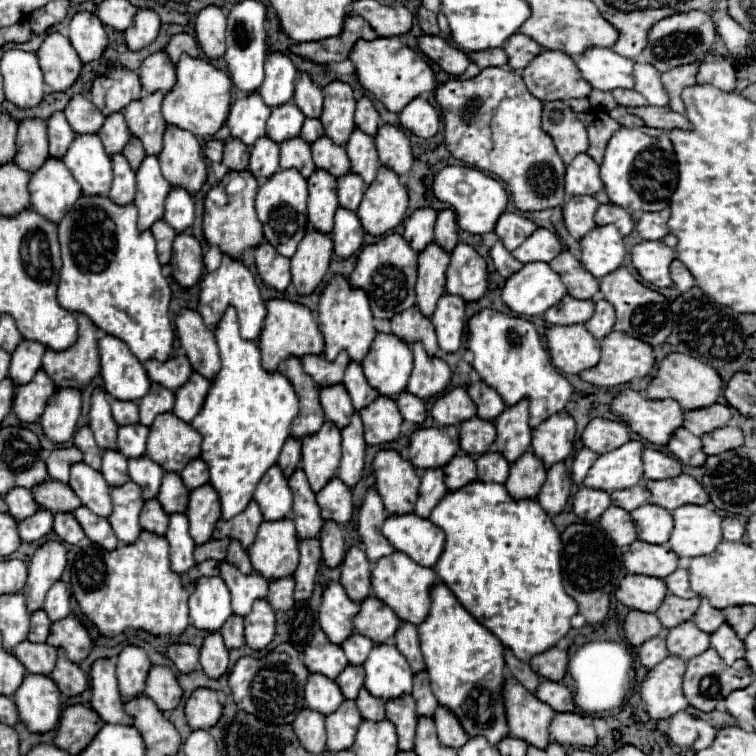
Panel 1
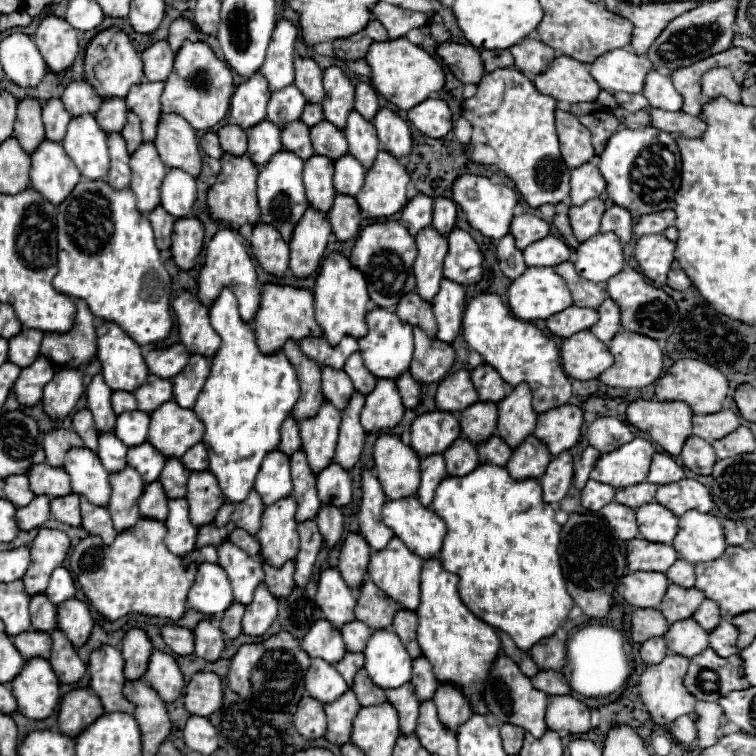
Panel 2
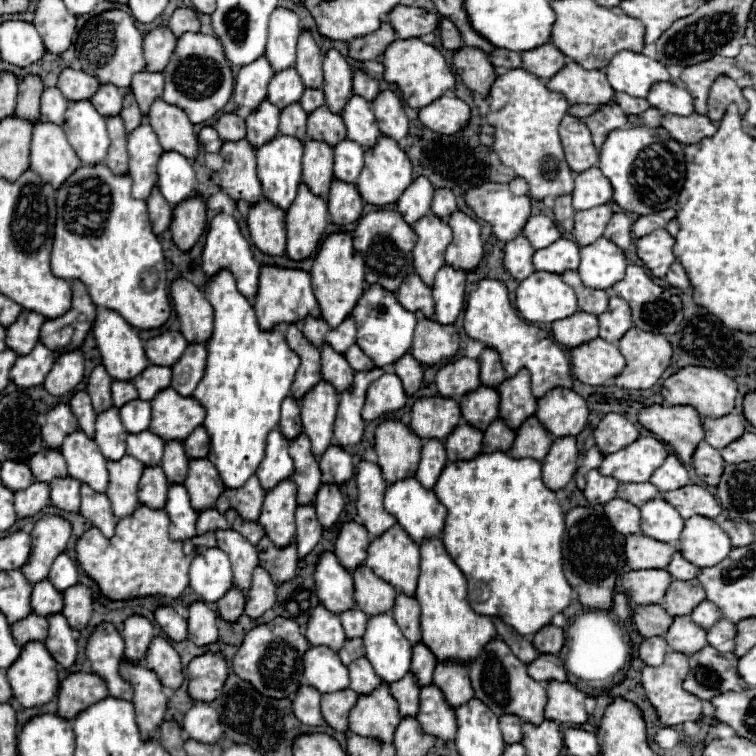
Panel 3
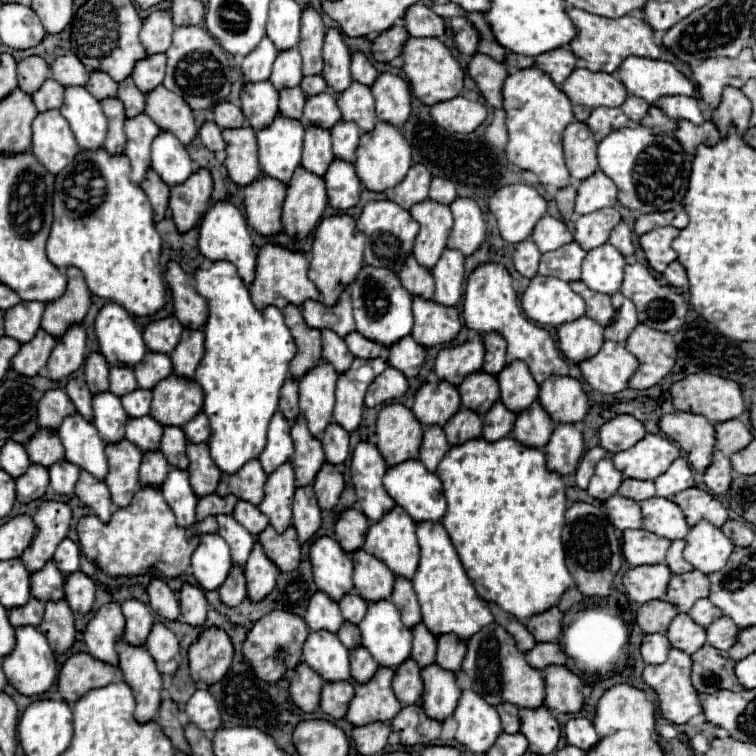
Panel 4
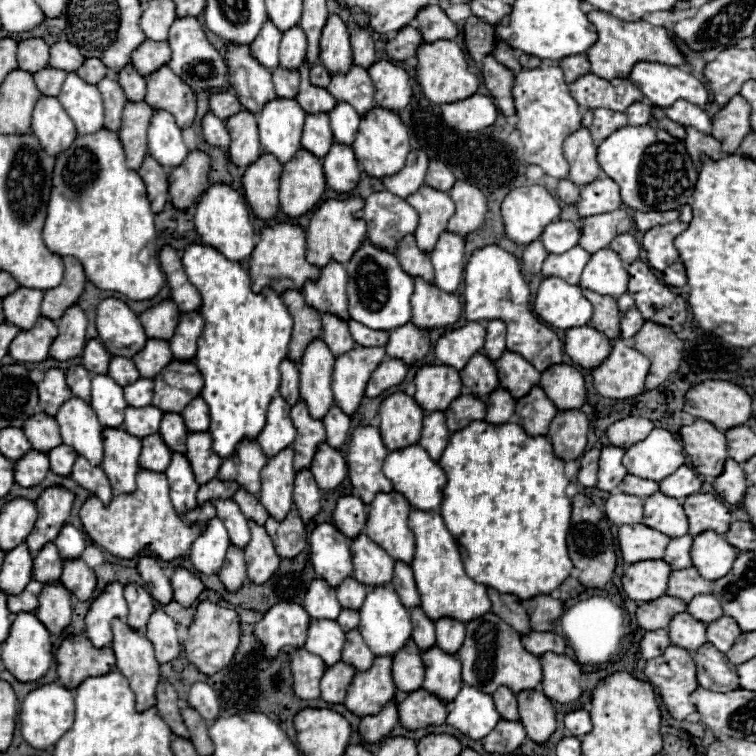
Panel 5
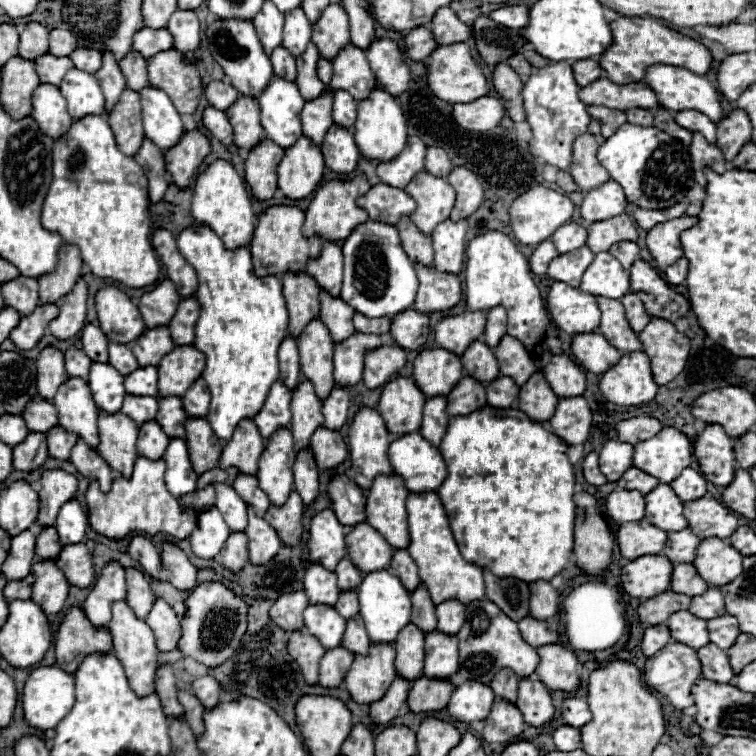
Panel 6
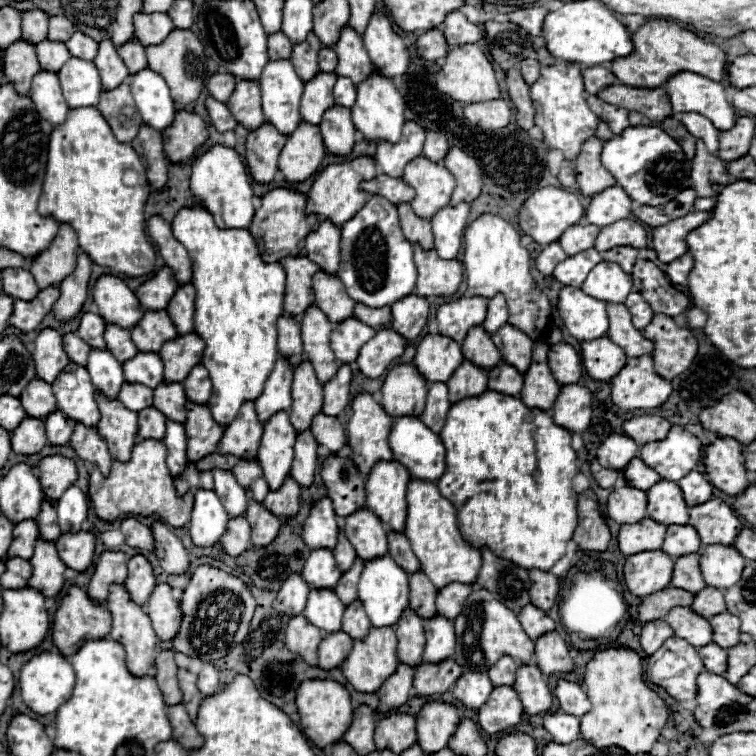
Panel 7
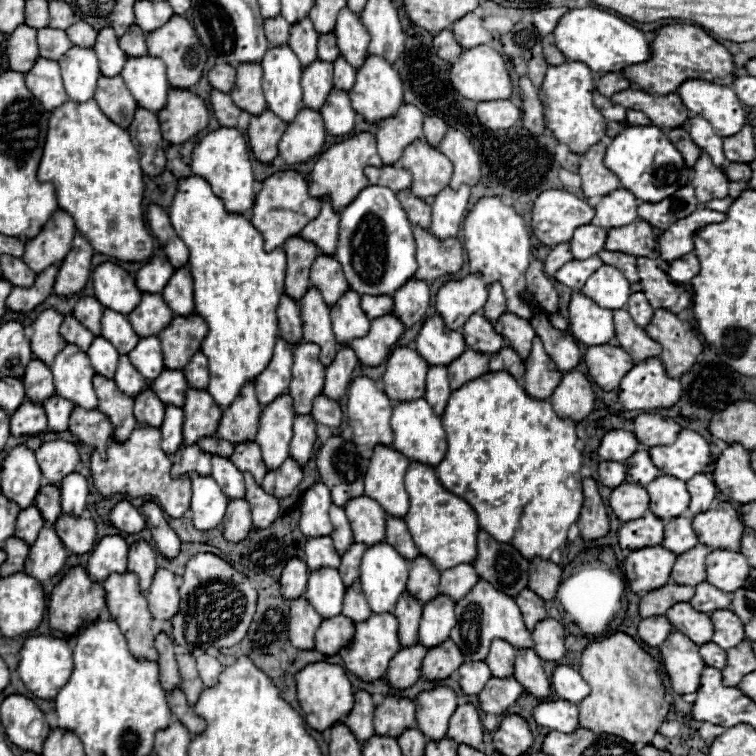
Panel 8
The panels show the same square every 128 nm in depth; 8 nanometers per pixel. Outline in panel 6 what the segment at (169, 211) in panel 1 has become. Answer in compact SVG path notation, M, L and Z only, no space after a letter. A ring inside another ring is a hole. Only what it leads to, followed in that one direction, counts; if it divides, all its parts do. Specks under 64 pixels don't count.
M148 84L140 92L140 104L144 104L142 122L146 136L162 150L172 148L182 136L182 120L172 100L164 90Z

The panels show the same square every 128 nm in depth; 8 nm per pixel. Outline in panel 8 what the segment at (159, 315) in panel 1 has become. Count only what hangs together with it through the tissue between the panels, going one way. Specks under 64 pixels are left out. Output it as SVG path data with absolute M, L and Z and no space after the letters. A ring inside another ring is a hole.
M94 98L86 100L84 104L68 100L68 104L62 104L60 108L54 108L50 112L48 136L44 144L44 156L38 168L38 180L50 182L54 186L58 206L74 218L78 232L86 236L86 240L92 244L96 252L124 262L146 262L154 254L154 238L146 228L142 212L144 182L142 182L140 154L132 144L128 130L114 124L98 108Z

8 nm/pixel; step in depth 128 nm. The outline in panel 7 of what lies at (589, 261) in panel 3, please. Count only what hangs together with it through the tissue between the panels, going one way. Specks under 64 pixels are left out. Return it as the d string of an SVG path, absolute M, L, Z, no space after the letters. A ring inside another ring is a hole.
M602 260L586 276L582 292L602 302L624 304L626 296L632 292L632 276L626 274L618 264Z

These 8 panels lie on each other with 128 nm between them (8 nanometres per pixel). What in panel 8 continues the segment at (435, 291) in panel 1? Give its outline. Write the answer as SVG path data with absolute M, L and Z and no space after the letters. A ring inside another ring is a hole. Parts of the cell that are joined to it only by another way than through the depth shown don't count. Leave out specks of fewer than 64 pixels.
M414 140L404 156L400 156L398 166L404 166L412 174L412 192L416 196L434 198L436 192L444 190L452 178L452 162L430 144Z

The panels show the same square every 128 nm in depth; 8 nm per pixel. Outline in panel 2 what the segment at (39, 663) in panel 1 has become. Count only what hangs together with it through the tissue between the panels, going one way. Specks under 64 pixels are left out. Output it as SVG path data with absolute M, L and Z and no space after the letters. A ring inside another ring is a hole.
M26 630L18 636L14 636L12 642L24 660L30 660L34 656L44 656L44 658L50 656L52 640L50 640L48 632L44 634L44 632L36 632L36 630Z

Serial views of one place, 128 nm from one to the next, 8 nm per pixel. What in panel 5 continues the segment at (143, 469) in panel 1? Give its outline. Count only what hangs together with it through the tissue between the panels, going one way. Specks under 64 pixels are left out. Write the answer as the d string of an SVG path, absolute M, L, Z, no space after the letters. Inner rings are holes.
M152 404L148 408L128 406L124 412L124 428L138 438L156 434L160 428L160 420L162 420L162 412Z

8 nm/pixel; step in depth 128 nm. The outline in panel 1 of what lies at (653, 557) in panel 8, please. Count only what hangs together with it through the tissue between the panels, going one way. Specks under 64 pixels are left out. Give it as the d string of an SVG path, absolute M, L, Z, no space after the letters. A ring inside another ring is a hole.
M628 574L620 580L618 590L614 592L616 600L628 608L640 612L656 612L662 600L668 594L668 586L662 578L644 576L644 574Z

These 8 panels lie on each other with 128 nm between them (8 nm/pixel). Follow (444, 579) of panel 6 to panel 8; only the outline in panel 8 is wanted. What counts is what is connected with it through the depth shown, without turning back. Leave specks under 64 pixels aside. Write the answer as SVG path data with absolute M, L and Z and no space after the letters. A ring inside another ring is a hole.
M410 462L406 472L406 492L410 496L410 510L406 514L406 526L414 538L414 544L420 554L428 556L436 568L454 568L458 564L474 562L476 558L476 532L480 530L476 512L460 496L448 492L438 476L436 468L420 462Z

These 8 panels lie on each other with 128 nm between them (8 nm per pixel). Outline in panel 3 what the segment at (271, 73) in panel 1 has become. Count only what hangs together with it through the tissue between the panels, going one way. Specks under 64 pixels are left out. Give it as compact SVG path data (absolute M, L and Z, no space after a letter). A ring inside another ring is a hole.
M278 6L276 12L272 12L268 44L266 44L266 58L272 64L274 72L294 66L296 44L298 44L300 32L302 32L300 18L290 8Z

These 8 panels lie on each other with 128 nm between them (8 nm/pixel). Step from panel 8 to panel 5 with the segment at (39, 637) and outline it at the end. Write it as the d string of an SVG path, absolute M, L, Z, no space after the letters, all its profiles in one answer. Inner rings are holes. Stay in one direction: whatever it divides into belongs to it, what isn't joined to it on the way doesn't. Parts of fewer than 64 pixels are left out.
M50 682L44 686L38 686L30 690L22 702L22 712L20 712L20 732L24 740L40 750L46 750L48 746L56 744L62 734L72 726L74 720L74 694L60 682Z

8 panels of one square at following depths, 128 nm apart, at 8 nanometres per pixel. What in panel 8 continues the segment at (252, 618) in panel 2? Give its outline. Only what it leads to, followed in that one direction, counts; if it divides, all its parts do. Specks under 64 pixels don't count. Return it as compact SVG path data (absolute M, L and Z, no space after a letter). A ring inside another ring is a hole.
M244 472L244 482L246 482L246 500L250 502L252 512L252 524L256 528L268 528L278 518L280 500L272 494L266 494L264 488L256 484L250 472Z

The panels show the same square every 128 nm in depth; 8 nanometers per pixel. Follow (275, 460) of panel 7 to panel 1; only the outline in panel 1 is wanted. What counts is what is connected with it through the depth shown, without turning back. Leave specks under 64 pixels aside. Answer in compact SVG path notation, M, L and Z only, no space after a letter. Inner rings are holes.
M264 520L250 548L250 560L252 568L258 570L266 580L292 576L300 560L294 520Z

